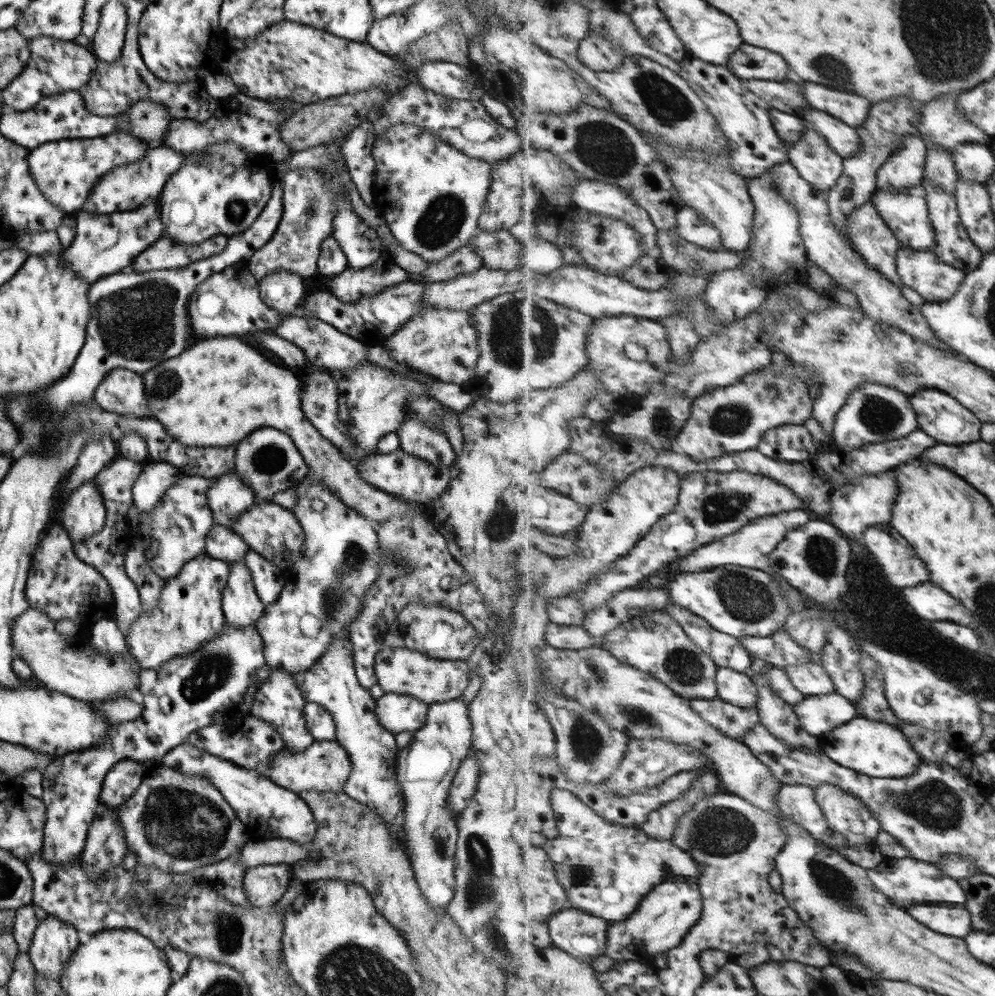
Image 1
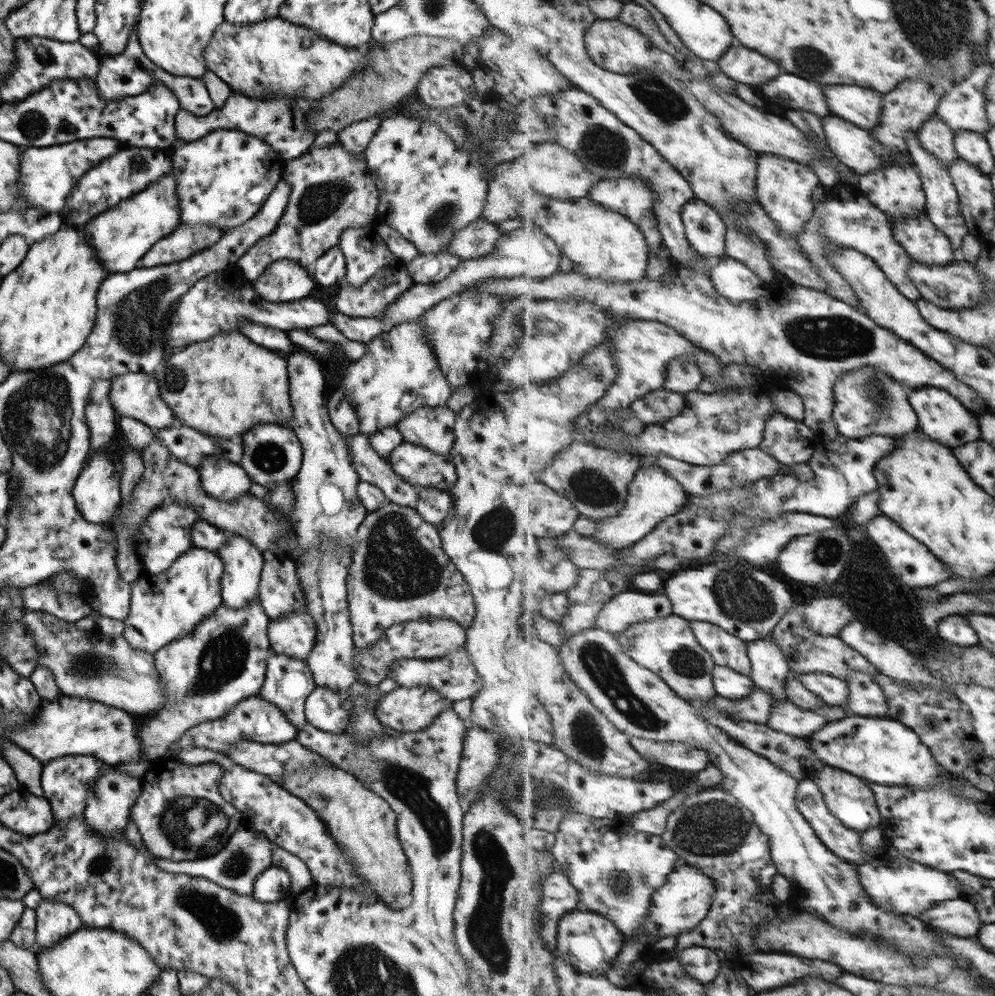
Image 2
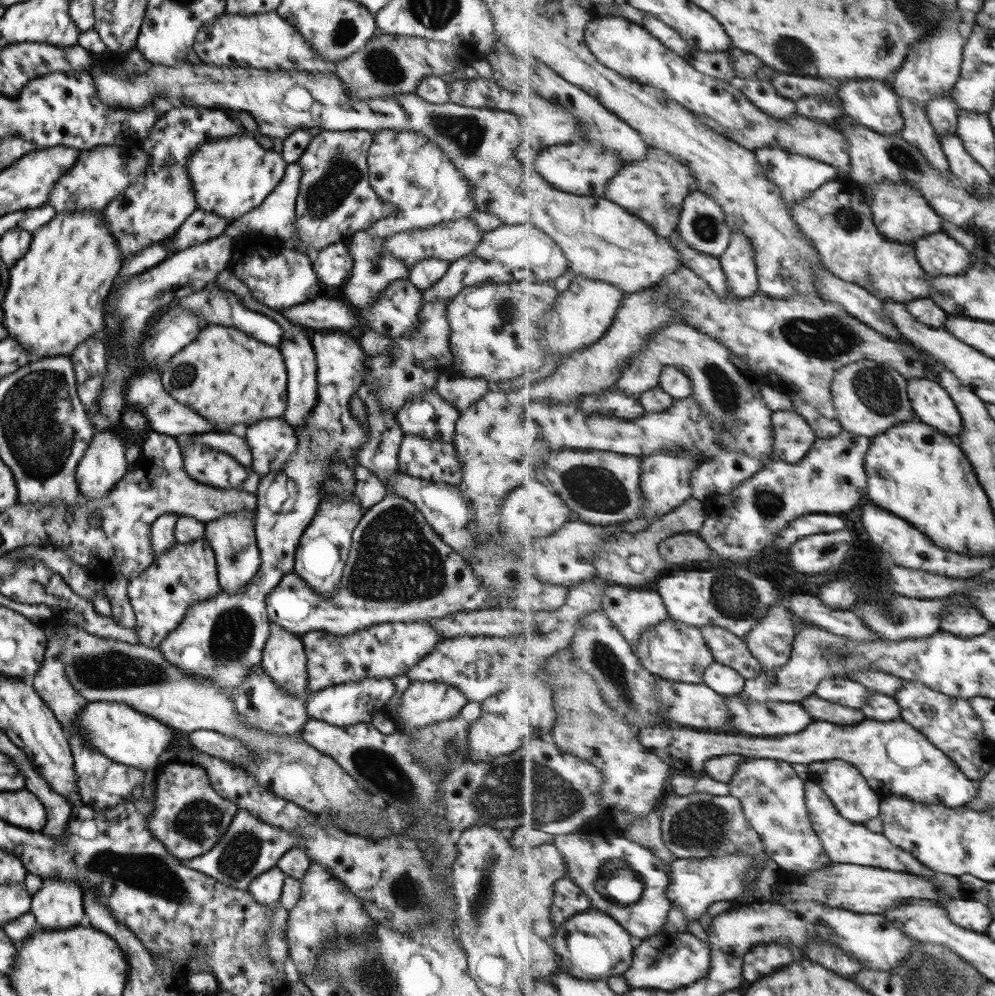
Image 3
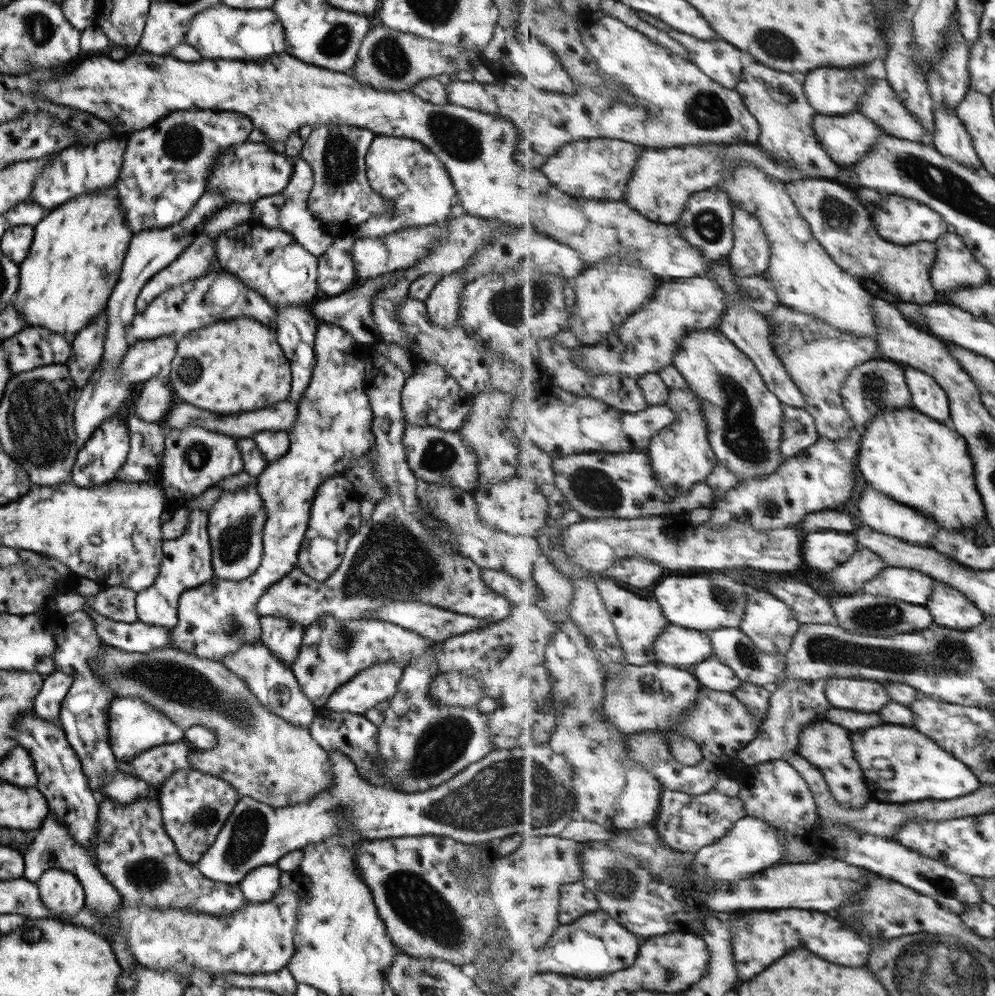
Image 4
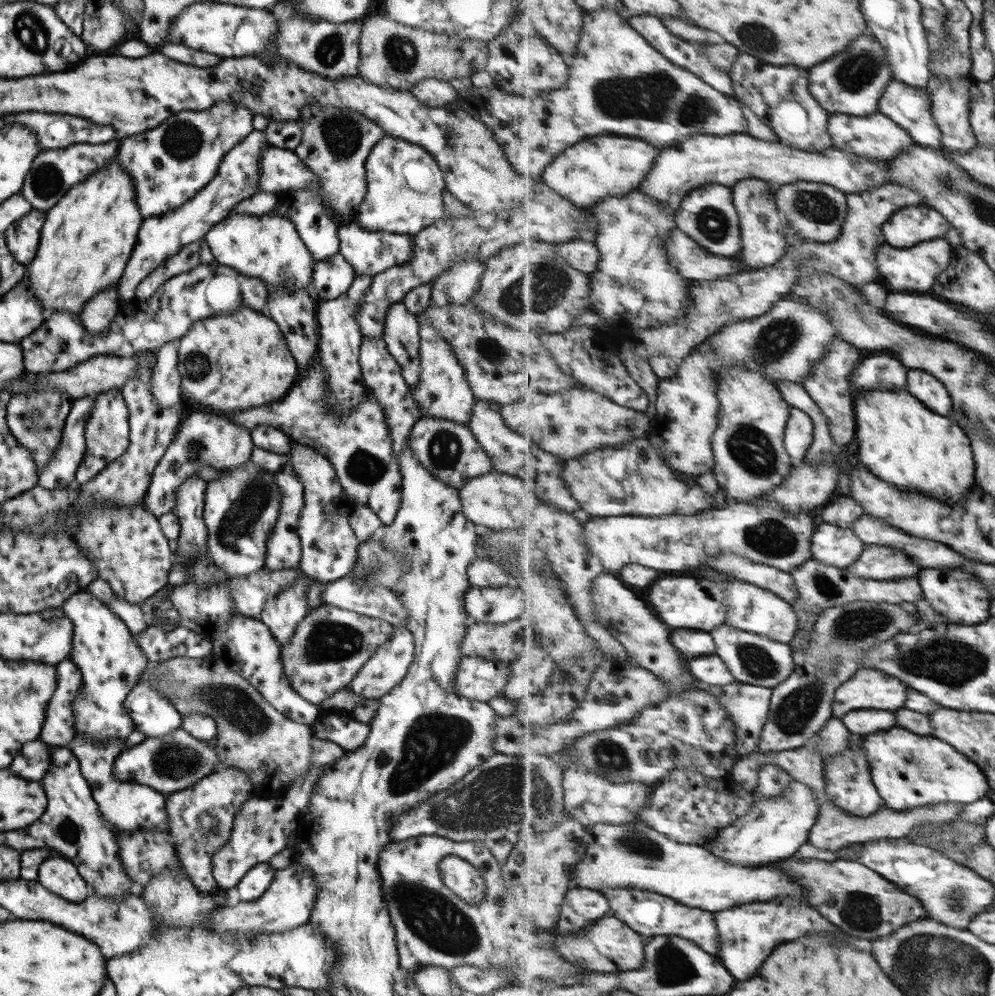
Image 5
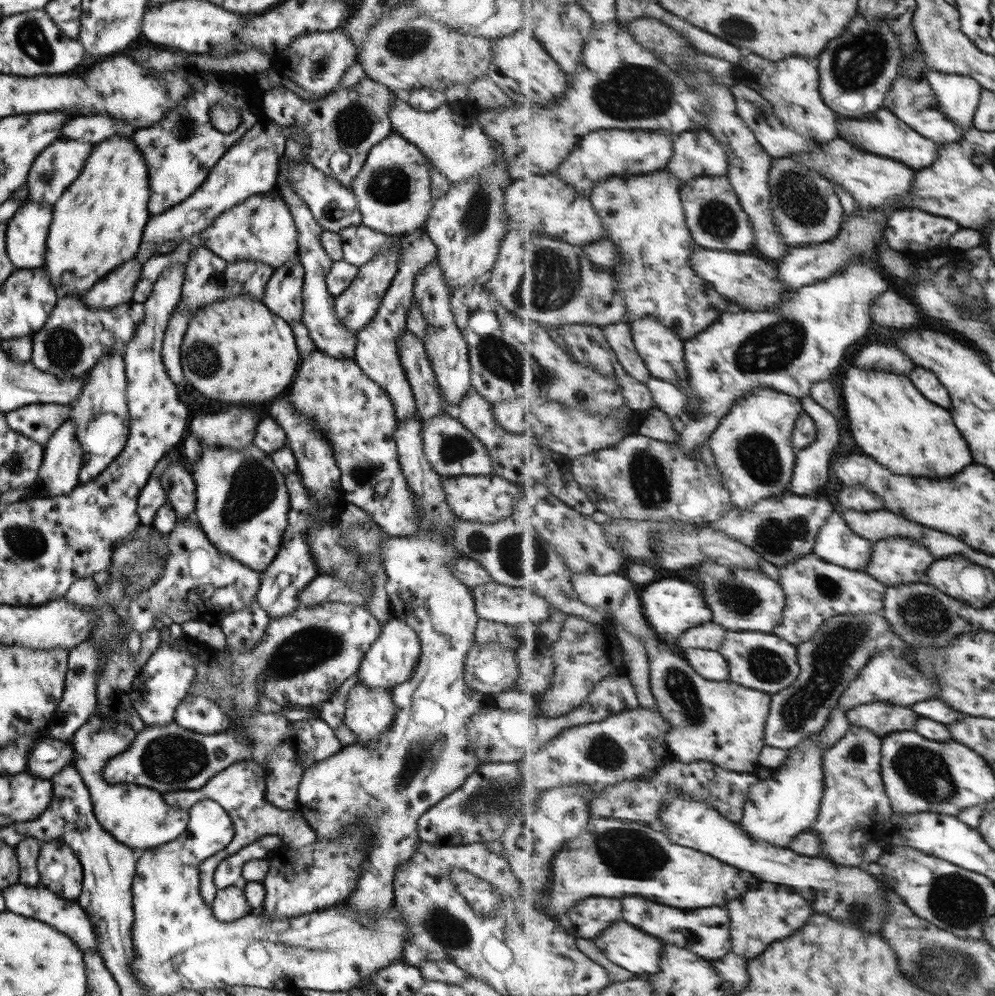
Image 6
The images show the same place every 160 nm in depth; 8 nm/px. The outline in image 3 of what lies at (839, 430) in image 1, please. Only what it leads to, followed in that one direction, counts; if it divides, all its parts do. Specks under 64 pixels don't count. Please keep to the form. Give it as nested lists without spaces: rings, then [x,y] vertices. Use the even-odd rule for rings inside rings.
[[[862,360],[842,367],[832,382],[832,395],[836,414],[844,430],[863,437],[879,436],[899,422],[913,420],[913,408],[907,394],[909,380],[892,366]]]

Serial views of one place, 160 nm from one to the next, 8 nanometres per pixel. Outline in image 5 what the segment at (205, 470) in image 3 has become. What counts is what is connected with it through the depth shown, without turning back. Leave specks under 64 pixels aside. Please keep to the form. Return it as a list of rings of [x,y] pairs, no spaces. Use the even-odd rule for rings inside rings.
[[[193,412],[189,416],[186,413],[176,428],[175,436],[153,469],[142,498],[143,504],[148,512],[156,517],[171,511],[176,503],[178,486],[190,476],[196,476],[201,466],[211,466],[217,470],[238,468],[250,457],[253,445],[249,430],[235,426],[230,420],[203,412]]]

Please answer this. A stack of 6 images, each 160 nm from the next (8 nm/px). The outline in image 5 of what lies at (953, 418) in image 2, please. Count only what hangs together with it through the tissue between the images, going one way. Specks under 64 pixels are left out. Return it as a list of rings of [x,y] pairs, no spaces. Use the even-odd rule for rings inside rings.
[[[910,369],[907,390],[935,413],[952,415],[954,399],[950,390],[930,372]]]

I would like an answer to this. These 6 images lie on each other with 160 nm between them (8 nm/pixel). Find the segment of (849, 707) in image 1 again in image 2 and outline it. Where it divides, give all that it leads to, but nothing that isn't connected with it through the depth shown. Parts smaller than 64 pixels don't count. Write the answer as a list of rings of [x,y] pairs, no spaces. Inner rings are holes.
[[[787,700],[772,707],[767,725],[779,732],[807,738],[819,732],[826,724],[843,720],[850,713],[847,706],[828,704],[823,708],[805,710]]]

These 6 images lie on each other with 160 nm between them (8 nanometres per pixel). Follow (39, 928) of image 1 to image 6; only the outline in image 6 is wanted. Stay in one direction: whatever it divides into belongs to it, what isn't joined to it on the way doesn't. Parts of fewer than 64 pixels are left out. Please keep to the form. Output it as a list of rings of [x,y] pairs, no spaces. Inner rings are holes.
[[[50,840],[38,850],[36,869],[40,885],[61,899],[77,902],[82,888],[82,868],[71,849]]]

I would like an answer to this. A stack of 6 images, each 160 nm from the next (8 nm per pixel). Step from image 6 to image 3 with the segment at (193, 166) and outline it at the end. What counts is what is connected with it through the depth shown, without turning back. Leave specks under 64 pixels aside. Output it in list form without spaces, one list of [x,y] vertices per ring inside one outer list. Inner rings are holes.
[[[177,104],[155,121],[149,129],[149,136],[140,146],[147,153],[145,171],[102,211],[103,222],[117,242],[121,264],[152,242],[164,241],[167,236],[171,236],[185,218],[197,209],[194,190],[187,175],[187,160],[195,152],[195,148],[217,138],[245,134],[242,125],[235,124],[228,112],[219,108],[185,107]]]

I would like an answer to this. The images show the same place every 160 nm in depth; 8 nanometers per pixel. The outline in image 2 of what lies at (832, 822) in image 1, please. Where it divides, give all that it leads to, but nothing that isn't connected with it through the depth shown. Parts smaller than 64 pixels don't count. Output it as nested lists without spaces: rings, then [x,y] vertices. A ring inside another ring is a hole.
[[[829,765],[816,772],[812,780],[818,783],[818,787],[822,790],[831,814],[834,814],[847,828],[864,833],[871,828],[881,827],[882,816],[875,793],[867,784],[867,780]]]

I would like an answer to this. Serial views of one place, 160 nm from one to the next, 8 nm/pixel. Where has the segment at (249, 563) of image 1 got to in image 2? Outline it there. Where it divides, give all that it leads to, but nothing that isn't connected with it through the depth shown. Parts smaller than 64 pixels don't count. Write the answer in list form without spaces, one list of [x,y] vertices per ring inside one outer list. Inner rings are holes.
[[[269,559],[264,561],[258,589],[261,609],[270,620],[281,620],[302,605],[303,593],[297,583],[292,560]]]

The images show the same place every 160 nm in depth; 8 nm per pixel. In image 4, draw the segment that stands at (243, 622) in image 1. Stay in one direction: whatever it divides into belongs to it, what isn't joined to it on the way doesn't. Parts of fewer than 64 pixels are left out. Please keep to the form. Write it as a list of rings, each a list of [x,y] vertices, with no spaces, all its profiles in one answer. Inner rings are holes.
[[[252,478],[237,491],[222,491],[212,508],[206,511],[212,571],[221,580],[242,581],[260,565],[262,528],[267,516],[254,482],[255,478]]]

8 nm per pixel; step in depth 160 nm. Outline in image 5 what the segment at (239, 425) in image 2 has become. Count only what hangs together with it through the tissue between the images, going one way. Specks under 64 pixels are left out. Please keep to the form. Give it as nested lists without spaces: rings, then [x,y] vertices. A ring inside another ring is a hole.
[[[245,306],[232,311],[229,316],[215,315],[193,322],[189,330],[177,340],[177,364],[180,389],[195,402],[215,410],[243,410],[249,406],[261,406],[265,402],[281,398],[299,376],[297,365],[291,358],[283,336],[273,320],[264,312],[257,312]]]

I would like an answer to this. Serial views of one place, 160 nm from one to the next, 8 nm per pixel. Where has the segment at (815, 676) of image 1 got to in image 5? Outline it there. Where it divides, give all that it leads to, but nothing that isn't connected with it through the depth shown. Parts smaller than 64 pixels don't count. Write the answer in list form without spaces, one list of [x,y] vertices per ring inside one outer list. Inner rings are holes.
[[[861,668],[836,691],[834,716],[843,718],[859,709],[899,710],[906,706],[911,688],[882,670]]]

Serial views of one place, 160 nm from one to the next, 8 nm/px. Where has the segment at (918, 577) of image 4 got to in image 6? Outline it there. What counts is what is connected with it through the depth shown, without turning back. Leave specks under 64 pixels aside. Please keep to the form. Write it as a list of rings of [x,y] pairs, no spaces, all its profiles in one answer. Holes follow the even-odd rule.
[[[814,552],[780,567],[781,586],[786,591],[784,620],[775,635],[799,646],[815,638],[818,630],[833,616],[882,613],[886,585],[866,571],[851,570],[823,560]]]

